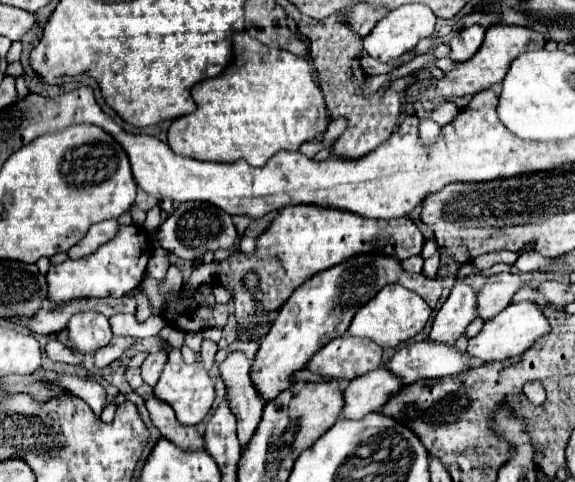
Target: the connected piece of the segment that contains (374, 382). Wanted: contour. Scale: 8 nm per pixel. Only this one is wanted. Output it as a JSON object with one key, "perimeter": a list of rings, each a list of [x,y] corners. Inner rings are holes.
{"perimeter":[[[385,368],[371,370],[359,378],[353,378],[343,390],[343,410],[341,416],[349,420],[359,420],[369,412],[377,412],[391,396],[395,396],[401,388],[401,380]]]}

